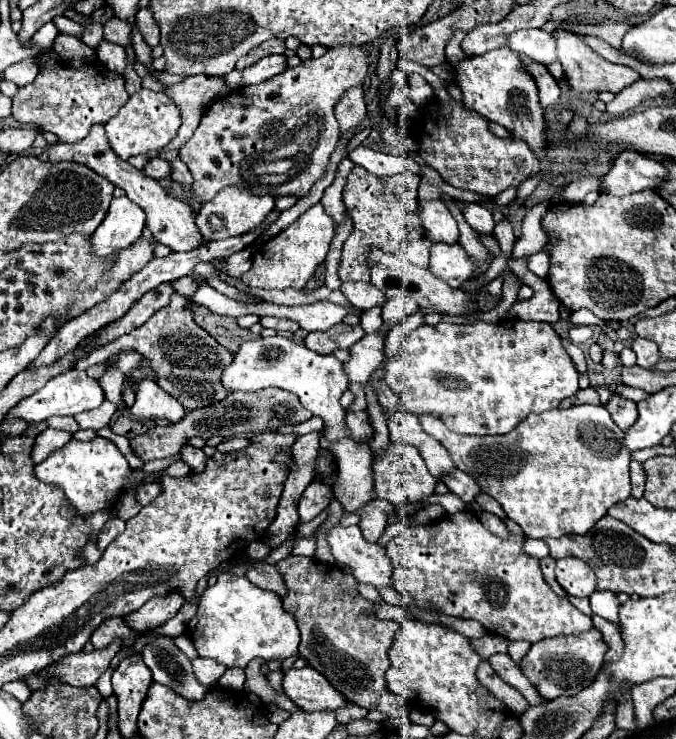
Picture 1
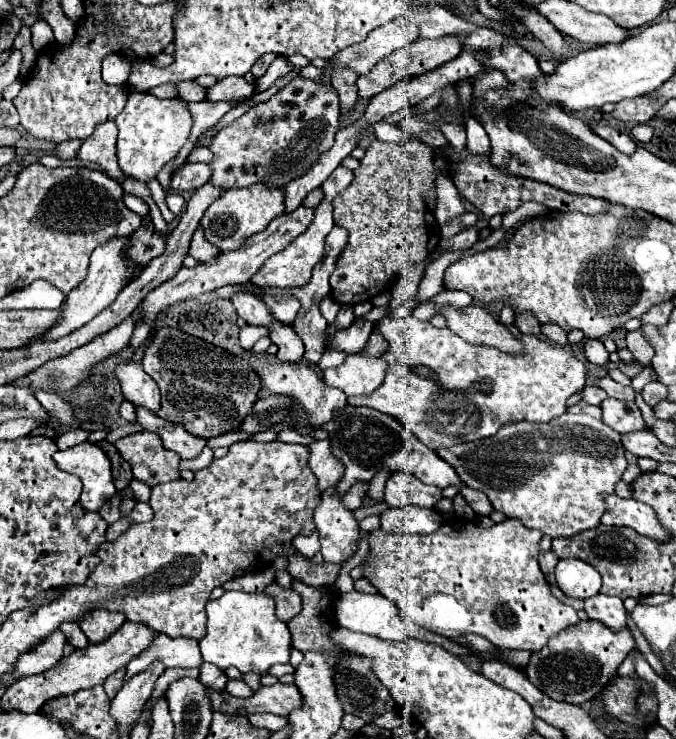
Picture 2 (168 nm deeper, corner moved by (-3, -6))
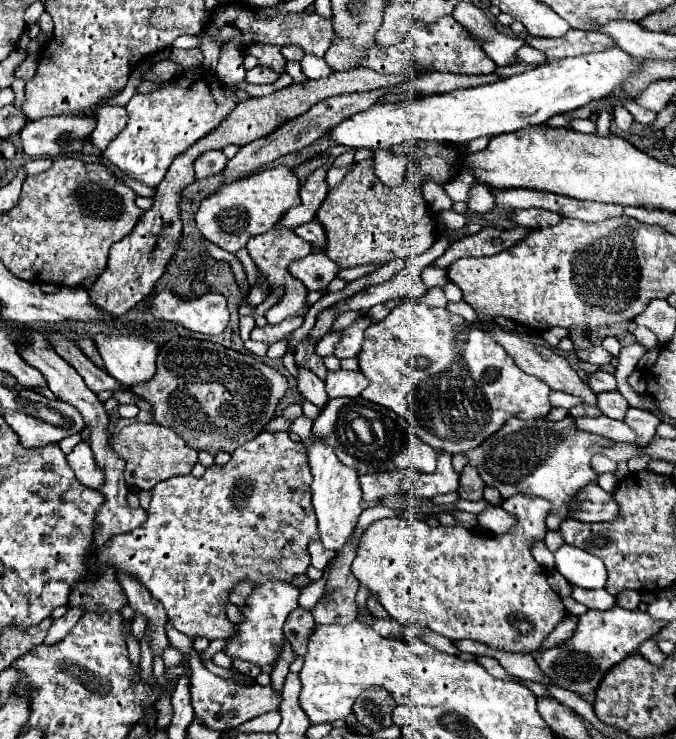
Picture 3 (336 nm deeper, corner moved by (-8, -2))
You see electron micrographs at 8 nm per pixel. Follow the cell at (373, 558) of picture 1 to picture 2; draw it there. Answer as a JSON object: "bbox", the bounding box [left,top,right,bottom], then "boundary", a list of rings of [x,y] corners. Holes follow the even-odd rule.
{"bbox":[314,488,358,564],"boundary":[[[334,488],[322,492],[322,500],[314,510],[314,524],[320,534],[320,552],[326,562],[344,564],[358,550],[358,522],[344,508],[342,500],[332,496]]]}

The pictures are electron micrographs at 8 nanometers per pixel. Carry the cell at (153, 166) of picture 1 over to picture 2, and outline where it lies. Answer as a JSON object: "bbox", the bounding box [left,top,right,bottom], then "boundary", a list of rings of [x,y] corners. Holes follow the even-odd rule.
{"bbox":[170,164,208,190],"boundary":[[[184,164],[180,166],[170,180],[174,190],[196,190],[208,182],[208,164]]]}

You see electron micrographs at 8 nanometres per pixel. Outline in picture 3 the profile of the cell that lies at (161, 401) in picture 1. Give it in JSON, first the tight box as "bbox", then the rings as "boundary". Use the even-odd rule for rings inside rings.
{"bbox":[95,334,159,386],"boundary":[[[97,334],[95,346],[105,360],[109,374],[119,382],[131,386],[155,376],[155,360],[159,352],[155,342],[137,336]]]}

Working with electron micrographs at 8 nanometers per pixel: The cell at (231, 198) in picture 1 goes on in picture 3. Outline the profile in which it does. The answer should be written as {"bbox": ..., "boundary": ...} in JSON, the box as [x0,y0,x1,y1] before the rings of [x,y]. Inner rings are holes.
{"bbox":[195,168,301,254],"boundary":[[[265,168],[263,172],[255,172],[243,180],[227,184],[219,188],[215,194],[207,196],[195,214],[195,226],[205,240],[235,254],[239,248],[247,244],[249,238],[273,228],[289,208],[301,202],[299,188],[299,178],[291,168]]]}

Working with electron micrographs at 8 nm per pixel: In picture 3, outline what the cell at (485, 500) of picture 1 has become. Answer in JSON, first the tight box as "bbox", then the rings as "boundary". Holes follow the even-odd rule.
{"bbox":[457,466,485,500],"boundary":[[[465,466],[461,472],[461,478],[459,478],[459,490],[457,490],[459,496],[463,500],[481,500],[483,488],[485,488],[485,482],[481,480],[477,468]]]}

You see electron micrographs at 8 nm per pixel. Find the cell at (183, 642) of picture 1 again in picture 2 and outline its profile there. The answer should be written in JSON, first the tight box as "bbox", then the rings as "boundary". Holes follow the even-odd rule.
{"bbox":[124,634,204,680],"boundary":[[[160,634],[150,648],[146,648],[138,658],[134,658],[126,666],[124,680],[130,680],[140,670],[144,672],[148,664],[154,664],[154,662],[164,662],[166,668],[200,668],[204,660],[200,654],[198,640],[172,638],[172,636]]]}

